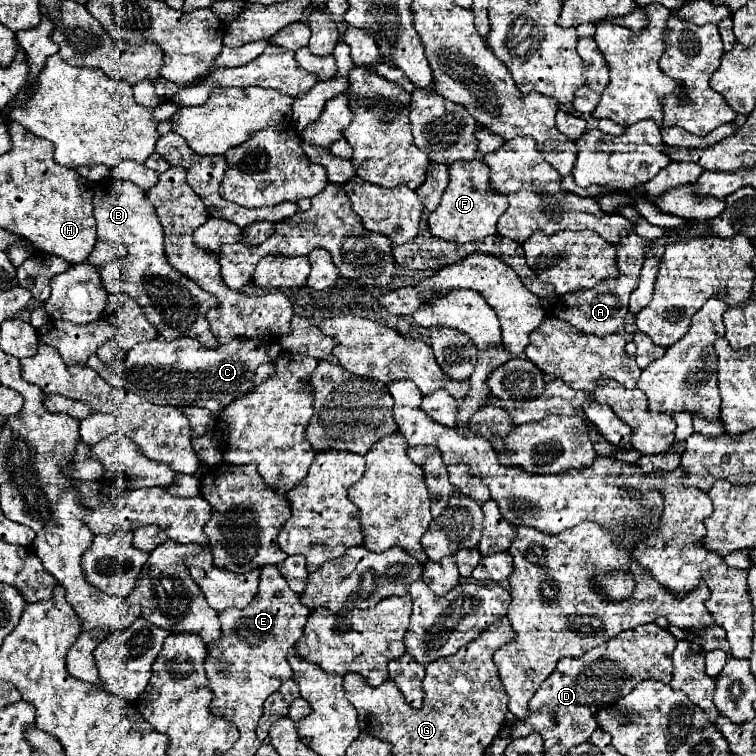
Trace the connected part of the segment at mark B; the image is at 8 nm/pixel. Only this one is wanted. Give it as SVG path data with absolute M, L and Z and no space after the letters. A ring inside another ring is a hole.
M101 180L93 196L93 216L97 220L97 240L109 240L129 248L125 258L97 268L105 292L123 292L137 300L147 318L157 326L159 336L165 340L189 336L205 346L217 346L217 340L209 328L207 312L219 302L209 292L201 290L193 280L183 280L181 272L167 262L163 250L163 228L145 190L127 180Z

